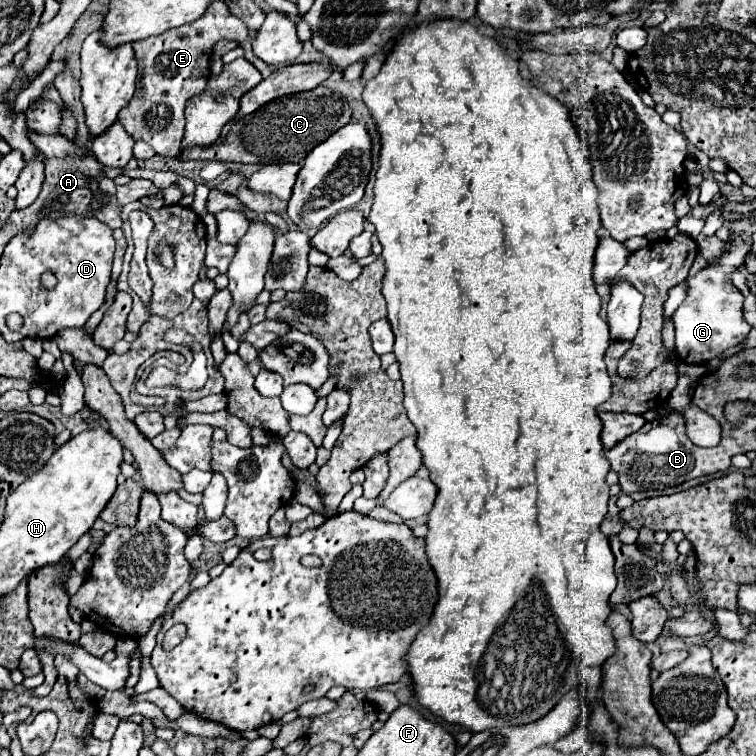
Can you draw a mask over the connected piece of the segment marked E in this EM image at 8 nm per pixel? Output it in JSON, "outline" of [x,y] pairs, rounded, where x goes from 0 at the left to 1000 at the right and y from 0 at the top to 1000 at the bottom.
{"outline":[[[278,4],[272,20],[249,36],[251,38],[228,38],[175,60],[183,81],[183,118],[172,139],[159,147],[156,160],[177,187],[193,187],[214,208],[235,205],[246,163],[243,142],[251,128],[267,123],[272,115],[278,102],[280,62],[294,52],[312,57],[328,52],[328,36],[302,15],[299,4]]]}

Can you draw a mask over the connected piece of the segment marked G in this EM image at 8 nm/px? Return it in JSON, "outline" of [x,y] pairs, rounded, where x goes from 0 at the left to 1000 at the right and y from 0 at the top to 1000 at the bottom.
{"outline":[[[966,311],[966,321],[958,321],[952,343],[937,348],[926,361],[907,366],[907,396],[889,417],[897,478],[910,483],[929,483],[931,478],[939,478],[955,470],[960,462],[976,456],[992,440],[992,430],[981,419],[984,393],[966,369],[966,364],[979,351],[984,351],[989,335],[992,327],[984,321],[984,316],[979,311]]]}

